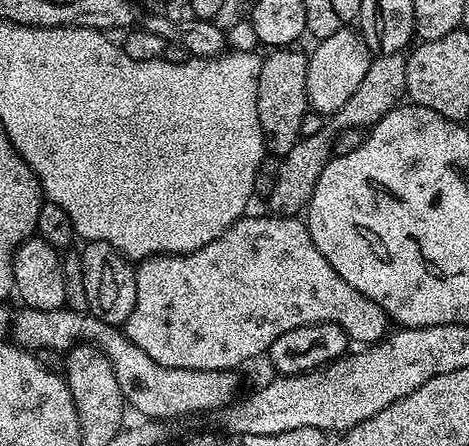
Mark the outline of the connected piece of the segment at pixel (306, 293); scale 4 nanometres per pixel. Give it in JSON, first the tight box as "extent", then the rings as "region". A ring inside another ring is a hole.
{"extent":[123,213,391,371],"region":[[[249,213],[242,218],[236,219],[222,235],[215,237],[215,241],[211,241],[206,247],[198,251],[192,251],[186,255],[152,255],[149,259],[140,260],[136,264],[135,270],[140,275],[145,275],[145,279],[149,279],[149,283],[145,283],[145,295],[149,295],[149,299],[145,299],[145,303],[149,303],[149,307],[145,307],[145,315],[141,315],[141,283],[136,283],[135,309],[132,310],[131,317],[123,325],[123,332],[130,341],[135,343],[139,349],[145,351],[147,356],[151,357],[151,359],[161,366],[180,368],[182,370],[217,371],[217,331],[213,331],[213,319],[217,319],[217,311],[221,311],[221,319],[225,319],[225,363],[221,363],[222,370],[234,370],[245,361],[249,361],[257,356],[261,357],[267,353],[270,345],[277,337],[281,337],[283,333],[299,326],[317,323],[335,323],[346,331],[352,342],[356,344],[357,342],[361,343],[359,345],[375,345],[386,338],[387,332],[391,327],[389,316],[381,306],[364,297],[353,286],[347,285],[347,281],[344,281],[343,277],[339,277],[339,273],[335,273],[335,269],[327,261],[327,257],[323,257],[323,253],[319,253],[319,249],[315,249],[315,245],[311,241],[311,233],[308,226],[297,217],[282,217],[272,213],[264,214],[253,215],[253,213]],[[205,267],[217,267],[217,275],[221,275],[221,279],[217,279],[217,287],[213,287],[213,291],[217,291],[217,311],[205,311],[205,307],[209,307],[209,303],[205,303],[205,291],[209,291],[209,279],[205,279]],[[177,287],[181,287],[181,295],[185,295],[185,299],[173,299],[173,291],[177,291]]]}

